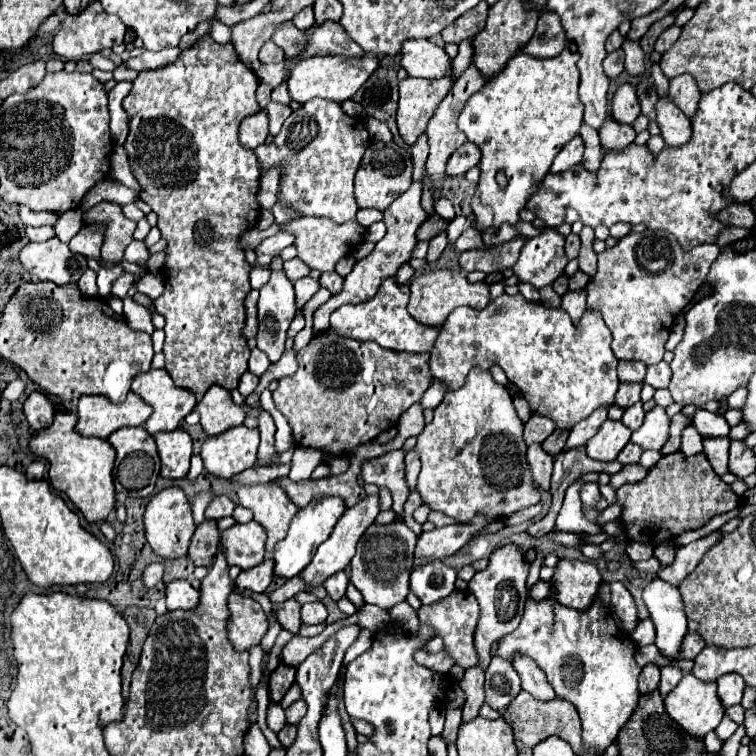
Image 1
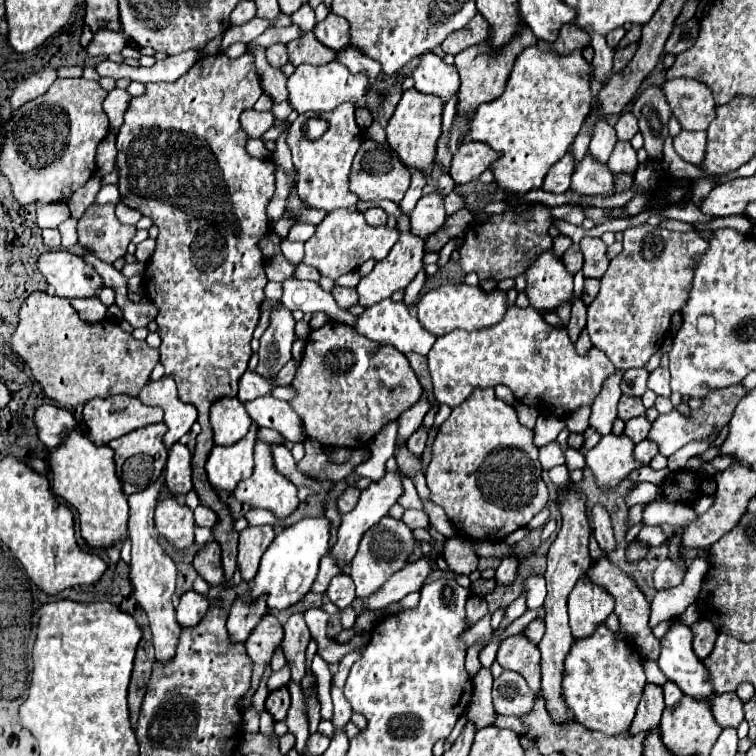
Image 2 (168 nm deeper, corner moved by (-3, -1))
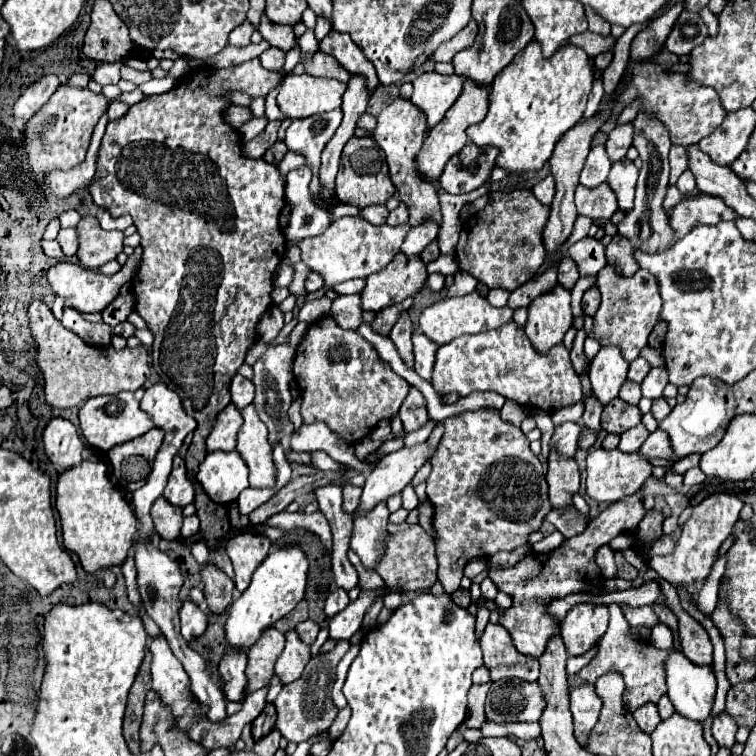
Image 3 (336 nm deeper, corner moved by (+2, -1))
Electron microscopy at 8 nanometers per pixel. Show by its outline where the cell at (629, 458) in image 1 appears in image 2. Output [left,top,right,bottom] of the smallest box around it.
[634,439,658,463]

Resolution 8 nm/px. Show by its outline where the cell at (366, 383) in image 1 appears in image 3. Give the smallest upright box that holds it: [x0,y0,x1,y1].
[293,315,411,445]

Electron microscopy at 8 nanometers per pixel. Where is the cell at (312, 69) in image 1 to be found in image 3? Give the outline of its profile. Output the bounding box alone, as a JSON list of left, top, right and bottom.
[277,75,347,119]

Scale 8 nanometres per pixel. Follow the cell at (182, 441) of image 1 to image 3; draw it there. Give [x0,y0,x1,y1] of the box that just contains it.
[163,455,193,507]

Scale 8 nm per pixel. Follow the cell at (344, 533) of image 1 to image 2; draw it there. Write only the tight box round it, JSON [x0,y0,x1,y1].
[332,469,404,567]

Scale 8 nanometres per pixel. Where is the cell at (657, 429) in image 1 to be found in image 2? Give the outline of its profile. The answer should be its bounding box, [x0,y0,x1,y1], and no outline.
[648,385,748,457]

